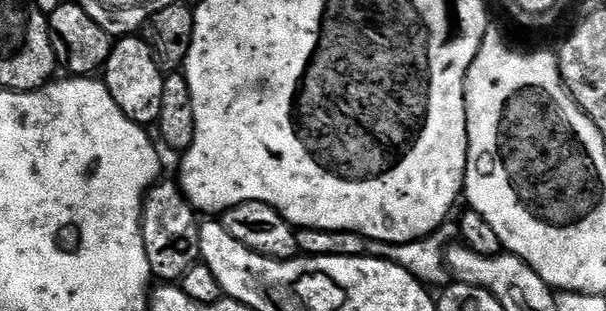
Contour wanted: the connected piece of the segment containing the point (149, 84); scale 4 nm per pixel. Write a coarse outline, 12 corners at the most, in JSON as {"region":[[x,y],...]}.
{"region":[[141,36],[111,44],[104,80],[116,107],[157,122],[164,70]]}

